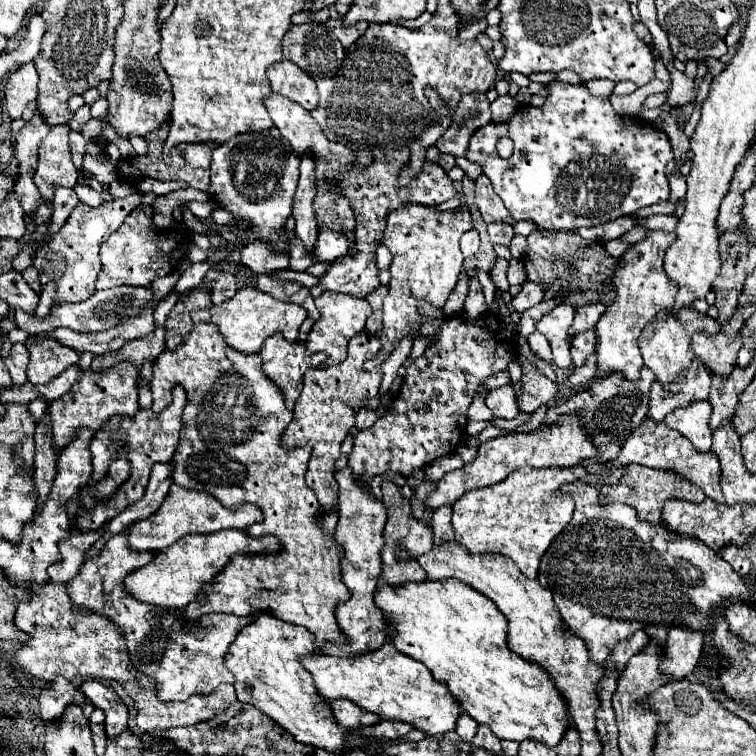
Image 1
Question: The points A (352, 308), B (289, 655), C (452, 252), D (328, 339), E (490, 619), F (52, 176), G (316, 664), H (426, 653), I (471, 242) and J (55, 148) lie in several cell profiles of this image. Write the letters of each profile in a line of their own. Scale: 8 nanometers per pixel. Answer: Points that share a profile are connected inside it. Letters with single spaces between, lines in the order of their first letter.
A D
B
C
E H
F J
G
I

